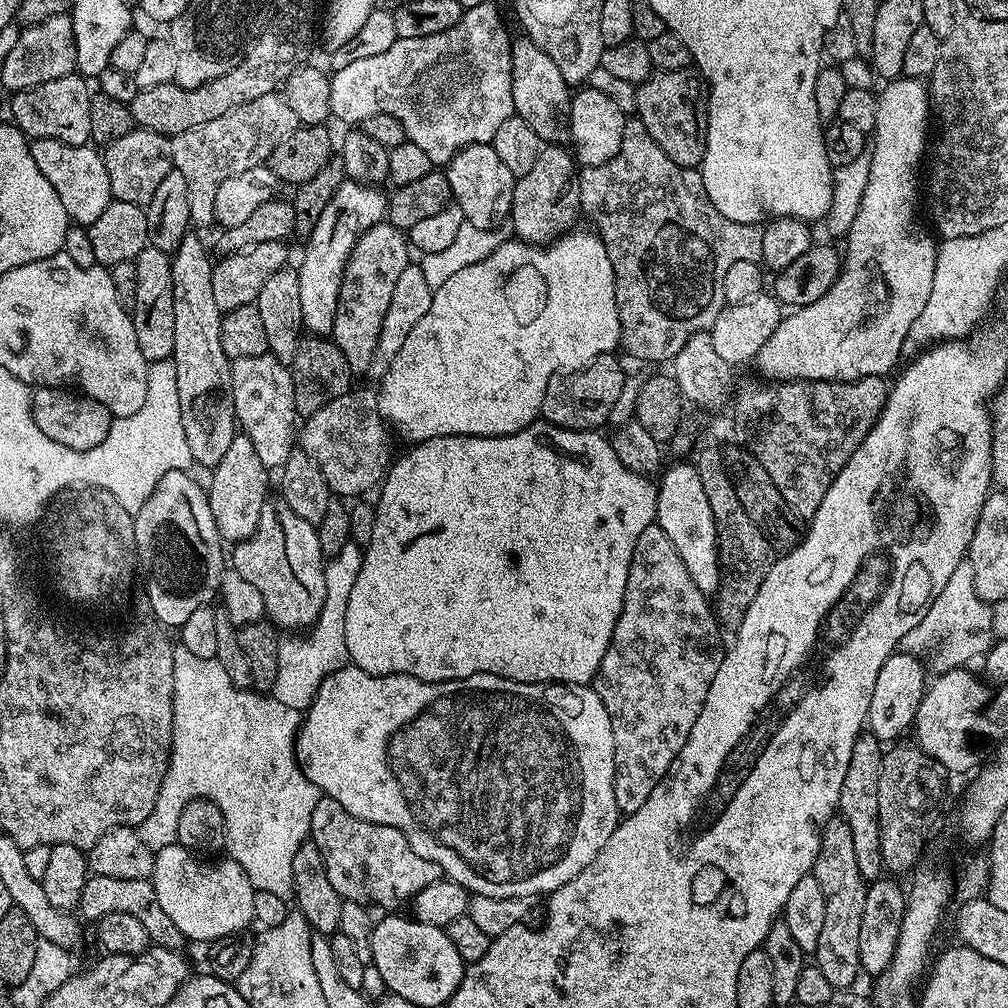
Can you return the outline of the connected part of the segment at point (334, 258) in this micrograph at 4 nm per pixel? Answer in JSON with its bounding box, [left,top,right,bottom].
[298,179,388,337]

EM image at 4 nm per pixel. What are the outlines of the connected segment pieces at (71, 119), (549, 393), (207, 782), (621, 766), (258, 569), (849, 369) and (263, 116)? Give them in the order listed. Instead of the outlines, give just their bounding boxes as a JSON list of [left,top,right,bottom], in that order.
[[11,74,93,144],[540,354,626,432],[138,646,322,901],[594,522,726,816],[230,498,326,630],[754,78,938,381],[171,91,301,225]]

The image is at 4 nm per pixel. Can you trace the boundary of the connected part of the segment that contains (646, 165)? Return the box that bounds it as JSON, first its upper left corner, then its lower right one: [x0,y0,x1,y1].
[578,118,764,364]

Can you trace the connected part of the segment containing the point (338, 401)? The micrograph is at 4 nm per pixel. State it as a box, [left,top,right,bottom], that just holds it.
[298,386,390,498]

